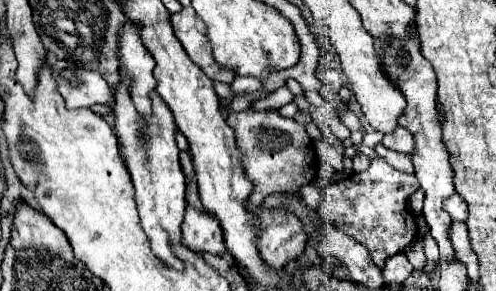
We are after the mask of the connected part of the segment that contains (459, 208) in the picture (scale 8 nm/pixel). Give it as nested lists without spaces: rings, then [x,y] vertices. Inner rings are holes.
[[[454,193],[452,197],[448,197],[444,201],[444,211],[448,211],[454,221],[466,221],[468,219],[468,205],[458,193]]]

